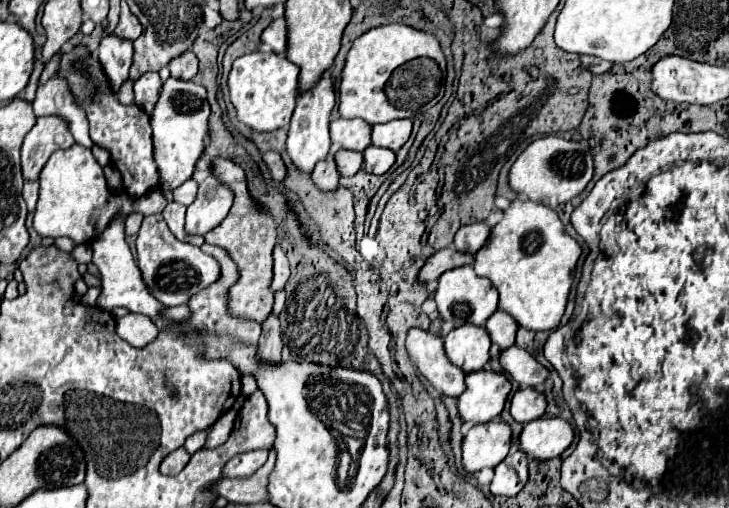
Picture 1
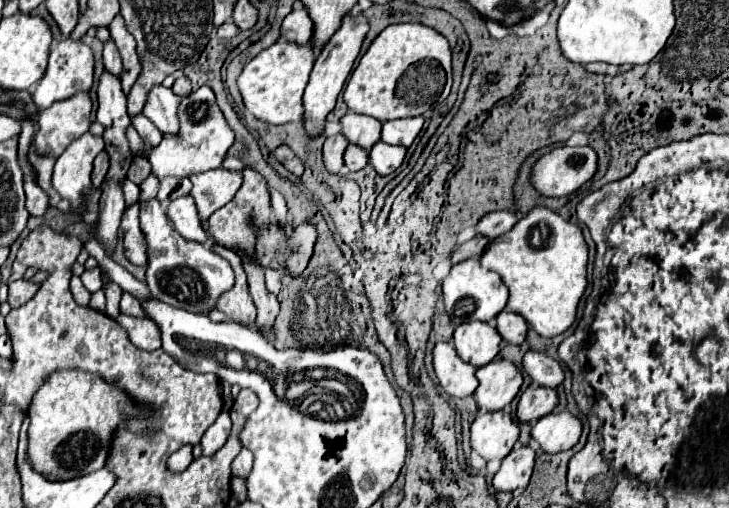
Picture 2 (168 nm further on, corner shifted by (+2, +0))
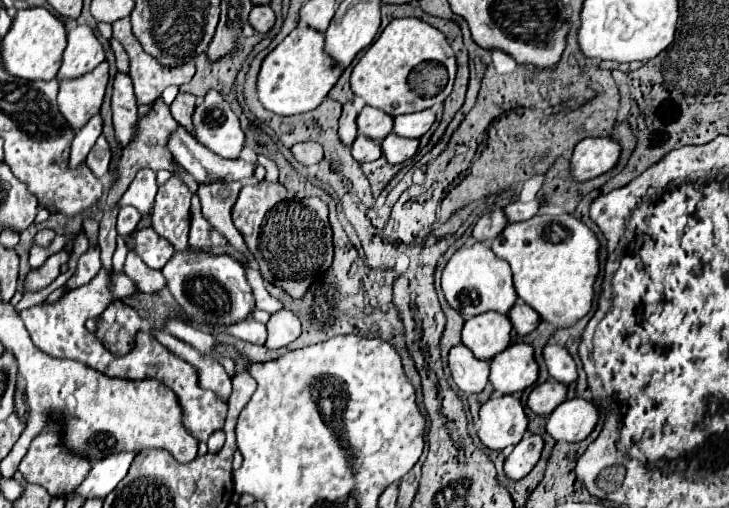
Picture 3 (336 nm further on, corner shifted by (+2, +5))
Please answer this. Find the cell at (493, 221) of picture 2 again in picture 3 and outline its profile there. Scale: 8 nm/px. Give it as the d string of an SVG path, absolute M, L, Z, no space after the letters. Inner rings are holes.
M538 198L532 200L532 202L528 202L528 204L522 204L522 202L510 202L510 204L504 208L504 214L506 214L508 224L522 222L522 220L530 220L530 218L536 214L536 210L538 210L540 204L542 204L542 202L540 202Z

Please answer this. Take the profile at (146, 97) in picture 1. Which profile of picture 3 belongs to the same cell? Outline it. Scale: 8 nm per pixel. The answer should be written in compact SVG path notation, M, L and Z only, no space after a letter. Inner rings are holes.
M182 124L176 126L174 132L168 136L168 148L174 156L174 160L186 168L198 184L210 184L210 182L234 182L244 180L254 174L254 164L244 162L240 158L236 160L224 160L198 144L198 140L182 128Z

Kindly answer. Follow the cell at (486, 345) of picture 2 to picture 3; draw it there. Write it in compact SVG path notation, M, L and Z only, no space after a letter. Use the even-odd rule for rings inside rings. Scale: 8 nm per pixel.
M486 312L466 320L462 328L462 344L472 350L476 358L490 360L510 342L512 324L504 314Z

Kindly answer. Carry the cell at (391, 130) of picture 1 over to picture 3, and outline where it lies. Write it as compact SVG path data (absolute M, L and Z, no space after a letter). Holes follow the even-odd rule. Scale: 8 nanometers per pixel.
M432 110L402 114L394 118L394 134L404 136L404 138L420 138L432 124L434 124Z

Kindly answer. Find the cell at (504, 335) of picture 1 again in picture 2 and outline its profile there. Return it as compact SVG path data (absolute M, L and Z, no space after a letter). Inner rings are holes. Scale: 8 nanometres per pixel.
M502 311L496 319L498 331L502 333L502 339L514 345L520 345L526 339L528 333L528 323L522 315L512 313L512 311Z

